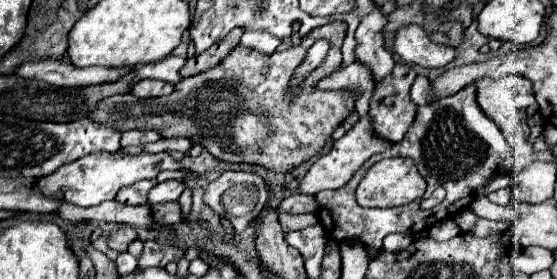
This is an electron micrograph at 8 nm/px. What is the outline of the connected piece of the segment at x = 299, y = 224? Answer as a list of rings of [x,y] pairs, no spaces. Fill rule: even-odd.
[[[314,213],[298,215],[280,214],[280,216],[278,216],[278,220],[280,220],[280,224],[282,224],[284,236],[291,231],[297,231],[319,223],[319,218],[317,214]]]

